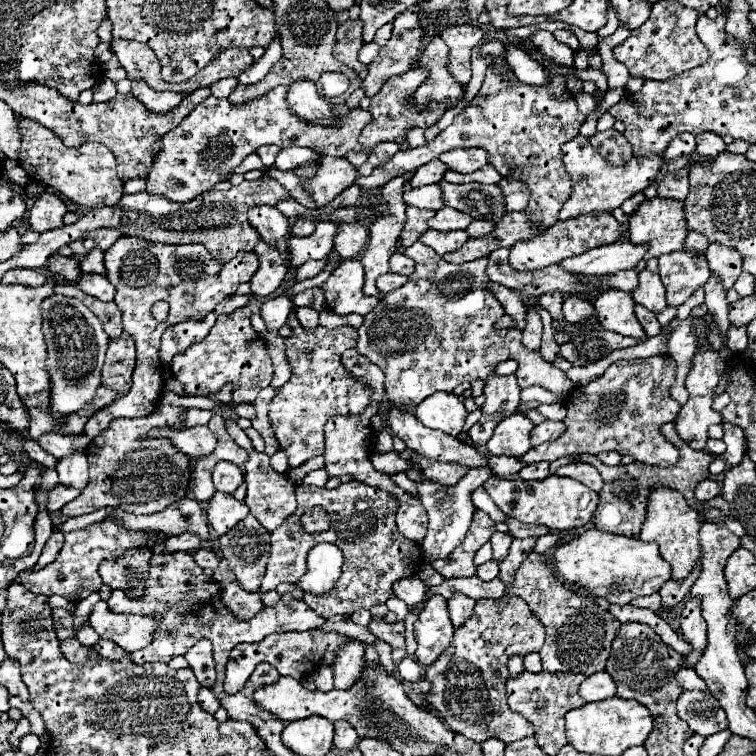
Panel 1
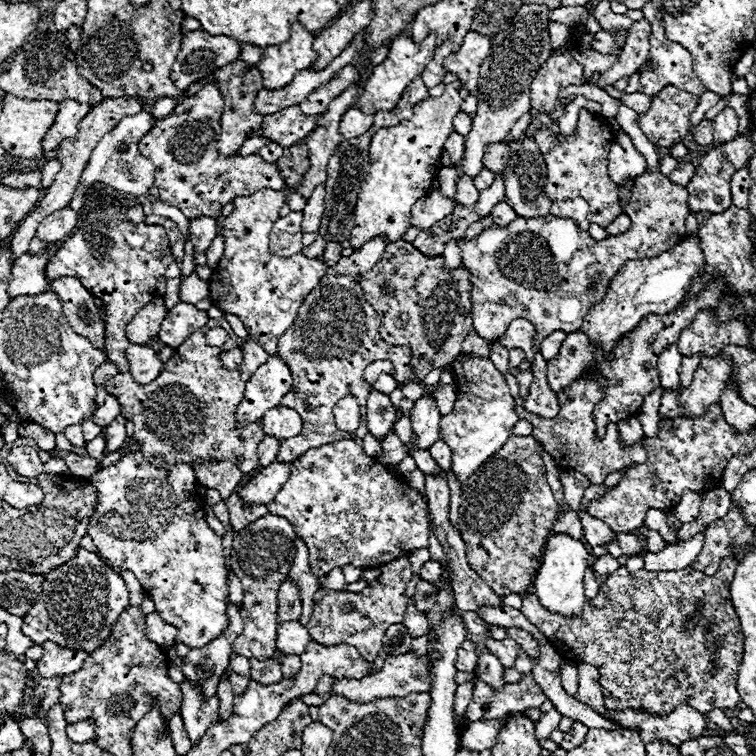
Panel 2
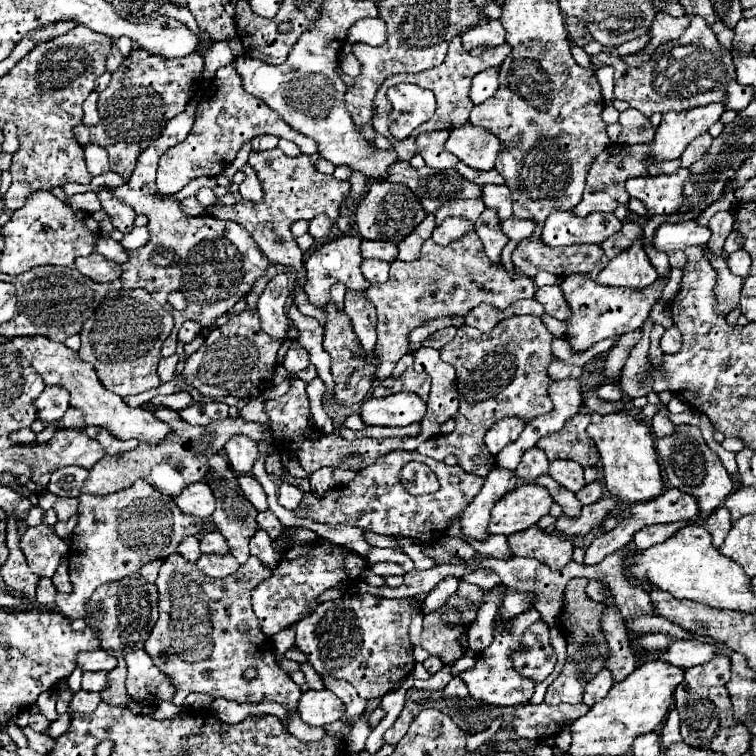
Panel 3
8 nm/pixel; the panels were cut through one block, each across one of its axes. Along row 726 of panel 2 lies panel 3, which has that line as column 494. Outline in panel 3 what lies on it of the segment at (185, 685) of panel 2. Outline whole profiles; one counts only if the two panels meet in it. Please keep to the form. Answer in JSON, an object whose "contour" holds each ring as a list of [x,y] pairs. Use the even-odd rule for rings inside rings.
{"contour":[[[484,186],[482,200],[488,208],[494,208],[500,218],[512,216],[512,194],[506,186]]]}

